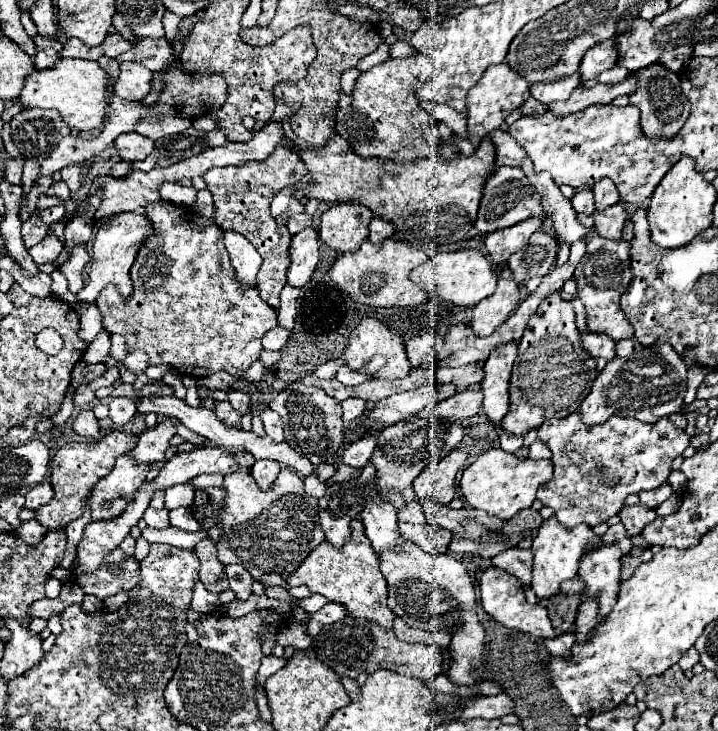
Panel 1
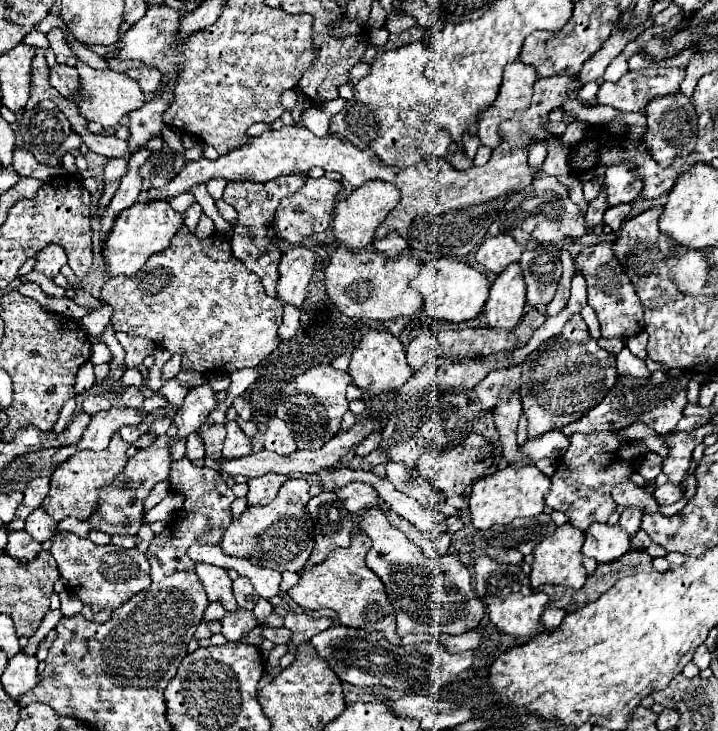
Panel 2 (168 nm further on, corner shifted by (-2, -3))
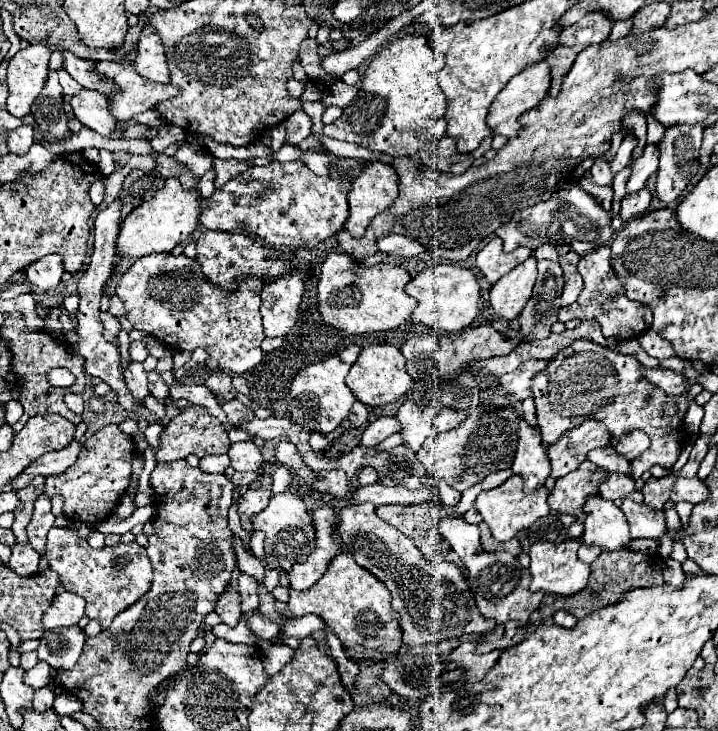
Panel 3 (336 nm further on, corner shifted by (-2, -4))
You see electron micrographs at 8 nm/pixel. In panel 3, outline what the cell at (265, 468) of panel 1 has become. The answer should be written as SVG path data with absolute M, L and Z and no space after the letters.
M258 475L244 495L238 499L238 515L242 521L242 527L252 535L252 521L250 517L260 513L268 501L270 501L270 489L272 489L272 477L270 475Z

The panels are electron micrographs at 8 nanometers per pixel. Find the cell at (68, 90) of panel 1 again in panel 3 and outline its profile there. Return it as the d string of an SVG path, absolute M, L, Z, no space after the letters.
M98 61L96 71L120 85L118 95L110 99L110 111L118 121L130 121L134 115L178 95L178 89L170 83L164 85L140 77L132 61Z

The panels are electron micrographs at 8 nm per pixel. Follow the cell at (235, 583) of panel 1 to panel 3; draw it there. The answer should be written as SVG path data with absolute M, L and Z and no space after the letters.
M246 573L240 575L238 593L242 597L242 611L244 613L258 607L258 585L256 585L256 581L250 575L246 575Z

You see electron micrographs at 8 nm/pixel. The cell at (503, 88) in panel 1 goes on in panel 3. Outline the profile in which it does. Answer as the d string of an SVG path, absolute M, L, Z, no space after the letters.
M536 63L510 79L506 89L496 95L494 105L488 111L488 125L494 133L514 137L520 129L518 117L536 107L550 89L548 63Z

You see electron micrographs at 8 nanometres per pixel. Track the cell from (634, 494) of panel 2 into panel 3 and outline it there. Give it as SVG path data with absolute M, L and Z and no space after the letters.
M608 473L608 477L600 483L600 495L610 501L624 499L632 491L634 491L634 481L622 473Z

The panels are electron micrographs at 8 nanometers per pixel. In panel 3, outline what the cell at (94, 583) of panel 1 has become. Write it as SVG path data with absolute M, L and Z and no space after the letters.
M52 527L48 533L46 555L52 571L58 573L66 591L72 591L86 599L86 617L96 619L102 629L108 629L112 619L144 597L152 585L152 565L146 549L138 543L118 543L116 547L92 549L84 537L76 533L76 527Z

